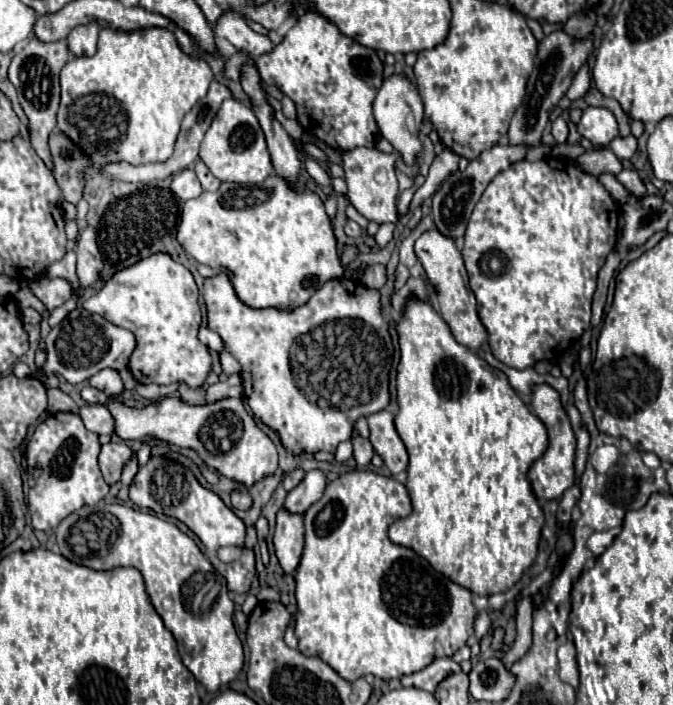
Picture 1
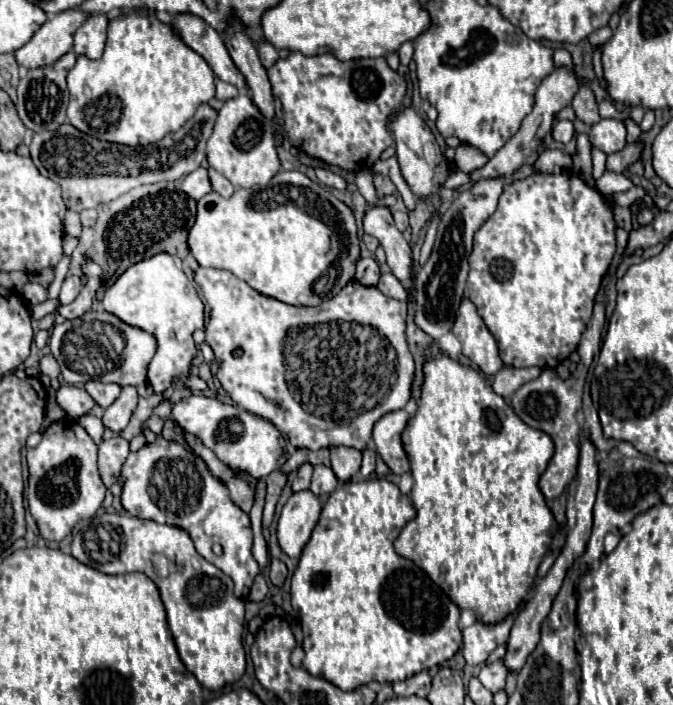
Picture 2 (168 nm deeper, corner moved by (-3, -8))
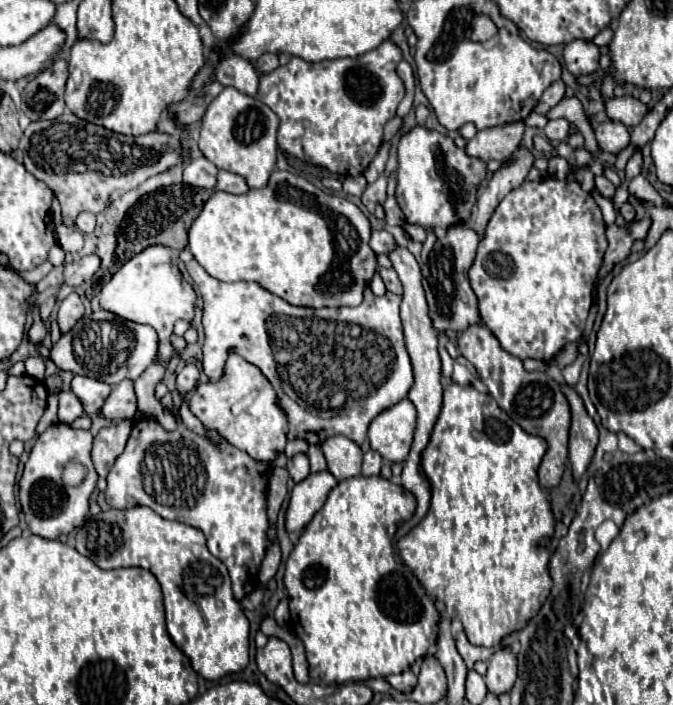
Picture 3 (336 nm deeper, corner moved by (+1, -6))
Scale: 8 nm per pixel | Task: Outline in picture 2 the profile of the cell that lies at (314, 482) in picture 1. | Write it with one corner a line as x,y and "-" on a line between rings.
316,466
314,468
314,476
312,476
312,484
310,484
310,492
314,496
318,496
320,500
326,500
328,494
336,486
338,486
338,478
330,468
326,468
326,466

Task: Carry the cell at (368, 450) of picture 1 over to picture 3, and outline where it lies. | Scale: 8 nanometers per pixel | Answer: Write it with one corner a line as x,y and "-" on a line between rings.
368,450
364,454
364,464
362,464
362,474
364,476
378,476
380,474
380,466
382,466
382,456
374,450

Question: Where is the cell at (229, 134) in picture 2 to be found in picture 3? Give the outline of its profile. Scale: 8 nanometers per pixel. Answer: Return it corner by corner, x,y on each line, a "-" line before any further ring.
224,88
206,108
200,126
200,150
220,170
236,172
248,180
250,188
264,188
276,166
276,132
278,116
260,100
238,92
236,88

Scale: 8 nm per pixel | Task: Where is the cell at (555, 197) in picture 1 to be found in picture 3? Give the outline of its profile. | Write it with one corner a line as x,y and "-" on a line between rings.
542,178
538,182
526,180
500,202
486,226
486,238
478,244
478,254
470,268
470,284
478,296
482,322
500,340
506,352
520,360
536,358
550,362
568,342
582,336
592,304
592,284
608,246
604,232
606,224
598,204
578,182
556,178

